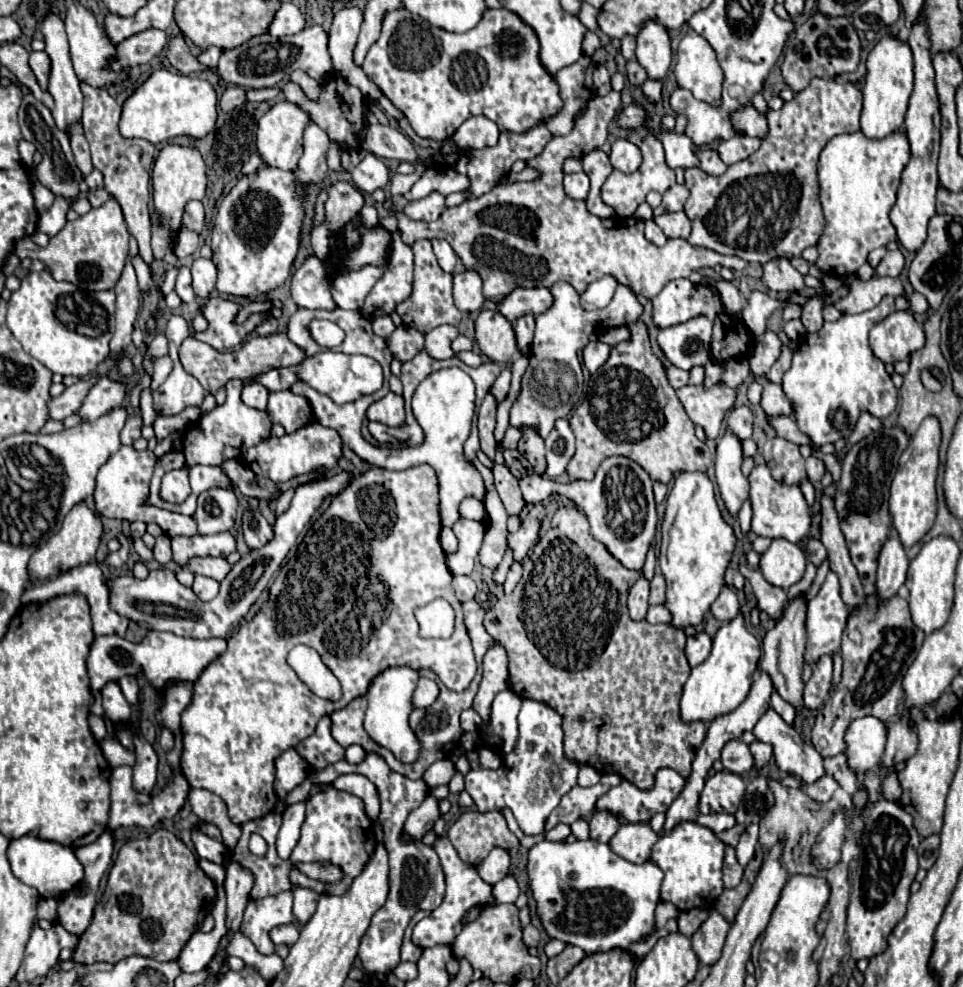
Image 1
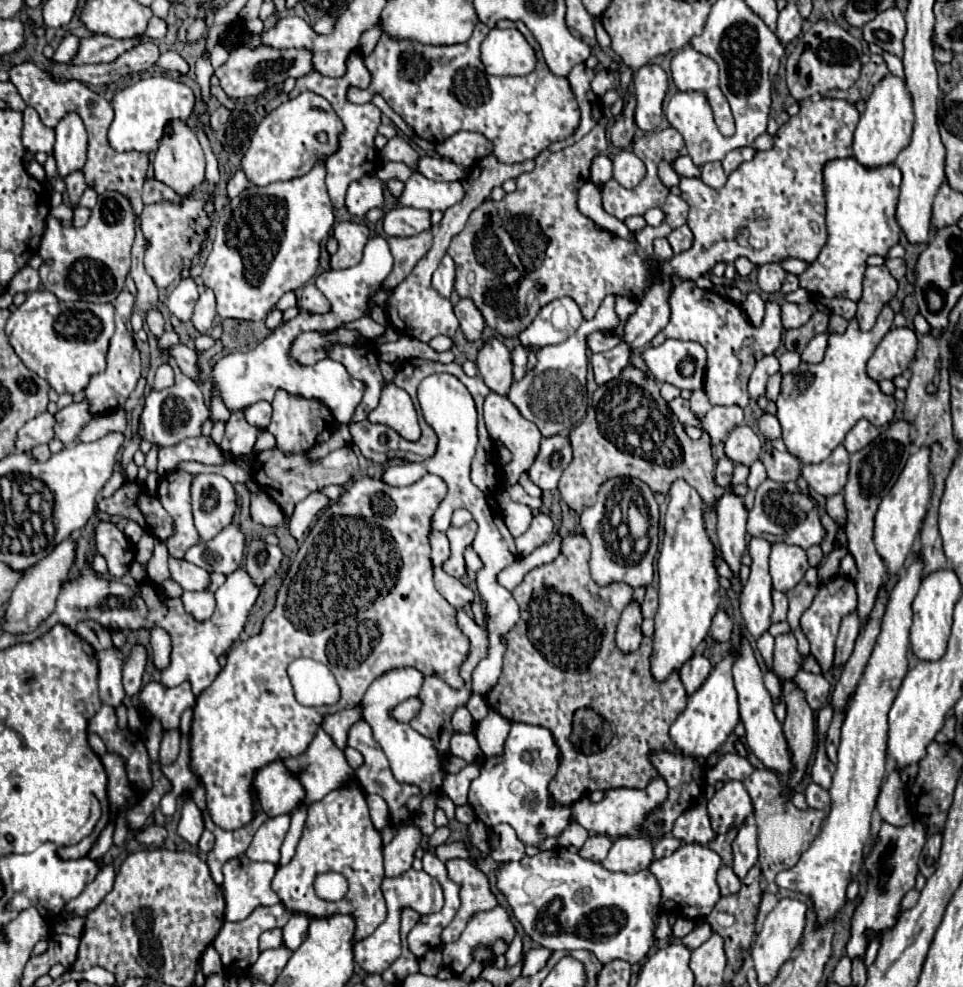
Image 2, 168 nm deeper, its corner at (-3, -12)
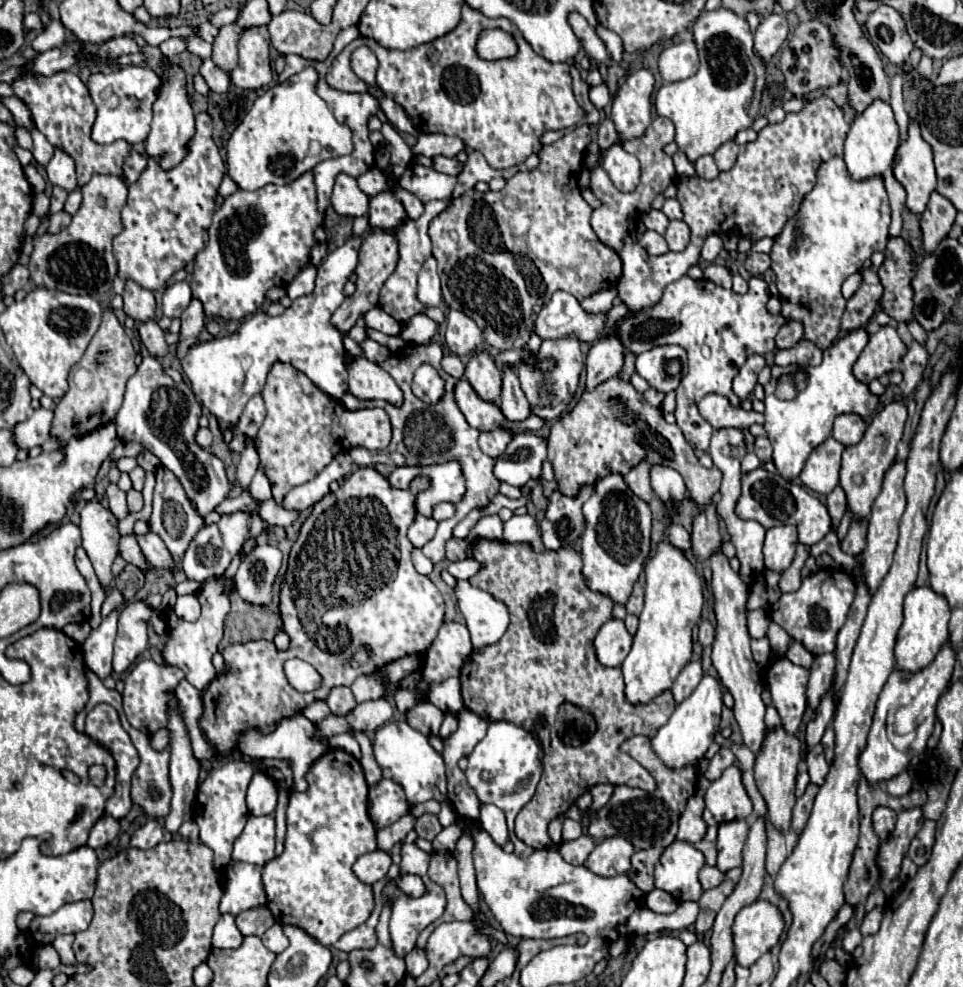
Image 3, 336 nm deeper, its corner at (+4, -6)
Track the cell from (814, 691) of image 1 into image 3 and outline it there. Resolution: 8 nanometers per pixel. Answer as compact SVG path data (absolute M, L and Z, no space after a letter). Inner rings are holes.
M786 657L774 659L766 669L766 685L772 693L772 705L782 717L784 729L796 733L806 711L808 669L794 665Z

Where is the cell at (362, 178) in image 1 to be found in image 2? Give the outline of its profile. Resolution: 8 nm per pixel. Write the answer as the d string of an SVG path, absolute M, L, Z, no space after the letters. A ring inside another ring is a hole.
M369 173L367 177L361 177L359 181L353 181L349 185L345 207L351 215L363 217L367 211L383 207L383 201L383 183L375 173Z

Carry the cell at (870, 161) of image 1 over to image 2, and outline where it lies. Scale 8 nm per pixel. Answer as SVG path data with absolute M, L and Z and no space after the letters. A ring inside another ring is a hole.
M853 157L829 161L823 169L827 197L827 243L819 257L799 275L799 287L819 297L843 297L859 301L863 273L869 255L885 257L899 241L901 227L895 219L901 173L895 165L865 169Z

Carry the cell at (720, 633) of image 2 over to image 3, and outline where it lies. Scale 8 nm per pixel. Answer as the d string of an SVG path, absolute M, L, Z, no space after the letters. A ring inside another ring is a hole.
M704 619L704 621L700 623L698 641L706 647L706 645L712 645L712 643L714 643L714 637L716 637L716 629L714 629L714 625L712 625L708 619Z

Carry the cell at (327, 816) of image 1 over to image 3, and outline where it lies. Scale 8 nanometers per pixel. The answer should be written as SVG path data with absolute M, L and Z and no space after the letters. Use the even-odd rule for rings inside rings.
M328 749L328 753L312 765L306 779L308 789L304 793L290 795L284 853L262 867L262 883L270 901L268 909L276 921L282 925L296 925L308 931L322 945L332 947L344 933L360 927L360 923L364 923L372 913L372 885L360 883L352 871L352 865L360 855L376 849L376 827L368 815L368 785L364 773L352 755L340 749Z

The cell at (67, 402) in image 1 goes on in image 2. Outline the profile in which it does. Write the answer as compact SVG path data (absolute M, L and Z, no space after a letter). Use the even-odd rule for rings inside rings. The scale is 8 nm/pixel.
M43 413L31 421L27 421L19 431L17 431L17 439L15 439L15 449L19 453L31 453L33 447L41 445L41 443L49 443L53 439L53 415L51 413Z

